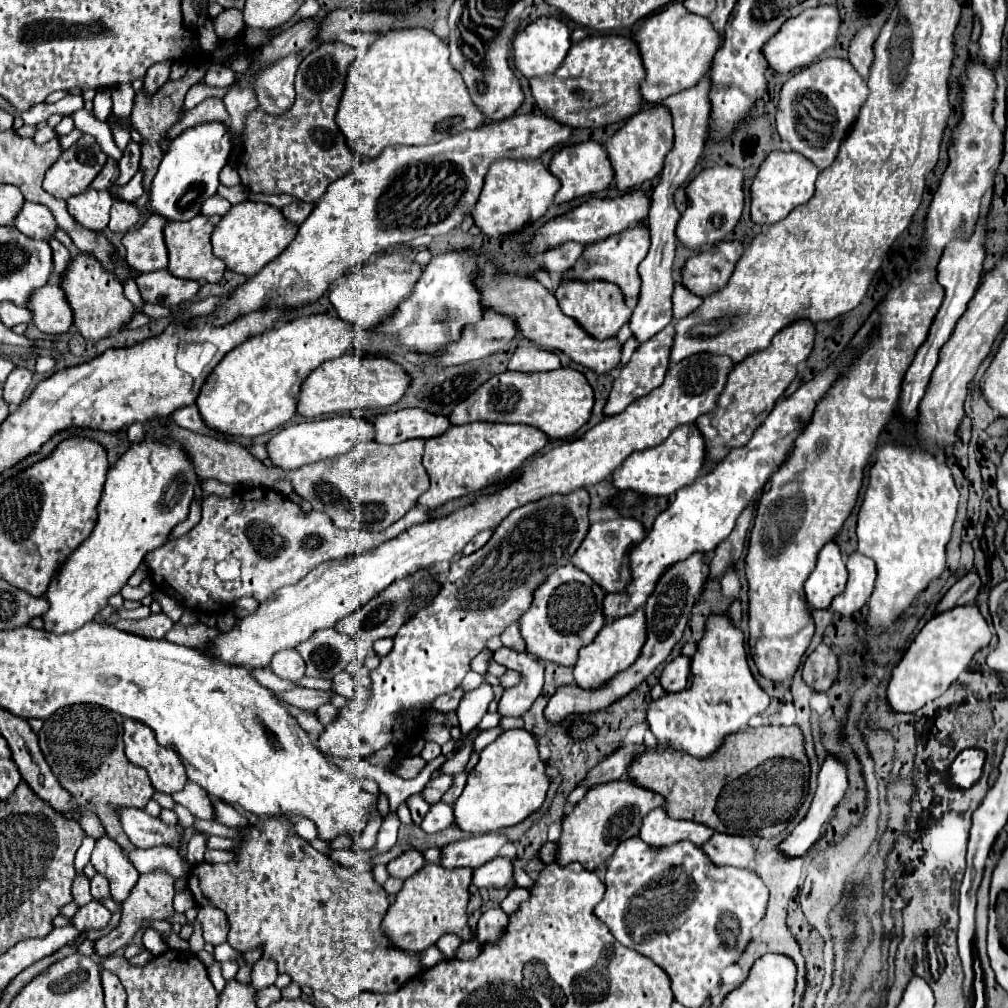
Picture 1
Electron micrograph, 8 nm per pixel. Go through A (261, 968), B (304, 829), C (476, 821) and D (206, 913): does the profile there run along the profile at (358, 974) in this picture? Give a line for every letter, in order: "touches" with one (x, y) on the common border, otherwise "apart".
A: touches (274, 962)
B: touches (298, 835)
C: apart
D: touches (222, 912)

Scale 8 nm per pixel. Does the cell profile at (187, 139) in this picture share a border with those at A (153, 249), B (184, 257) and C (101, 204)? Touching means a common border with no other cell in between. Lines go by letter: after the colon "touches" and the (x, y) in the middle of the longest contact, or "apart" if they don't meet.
A: touches (160, 214)
B: touches (184, 220)
C: apart

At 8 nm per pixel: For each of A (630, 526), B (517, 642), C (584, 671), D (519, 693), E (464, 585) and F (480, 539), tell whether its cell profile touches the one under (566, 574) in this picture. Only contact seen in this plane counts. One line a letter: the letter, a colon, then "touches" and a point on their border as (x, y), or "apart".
A: touches (589, 575)
B: touches (522, 636)
C: touches (590, 643)
D: touches (535, 656)
E: touches (541, 586)
F: apart

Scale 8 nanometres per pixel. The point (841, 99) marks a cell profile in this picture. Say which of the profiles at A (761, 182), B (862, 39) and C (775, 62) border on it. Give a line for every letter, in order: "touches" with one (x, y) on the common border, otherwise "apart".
A: touches (806, 157)
B: touches (856, 69)
C: touches (807, 66)

